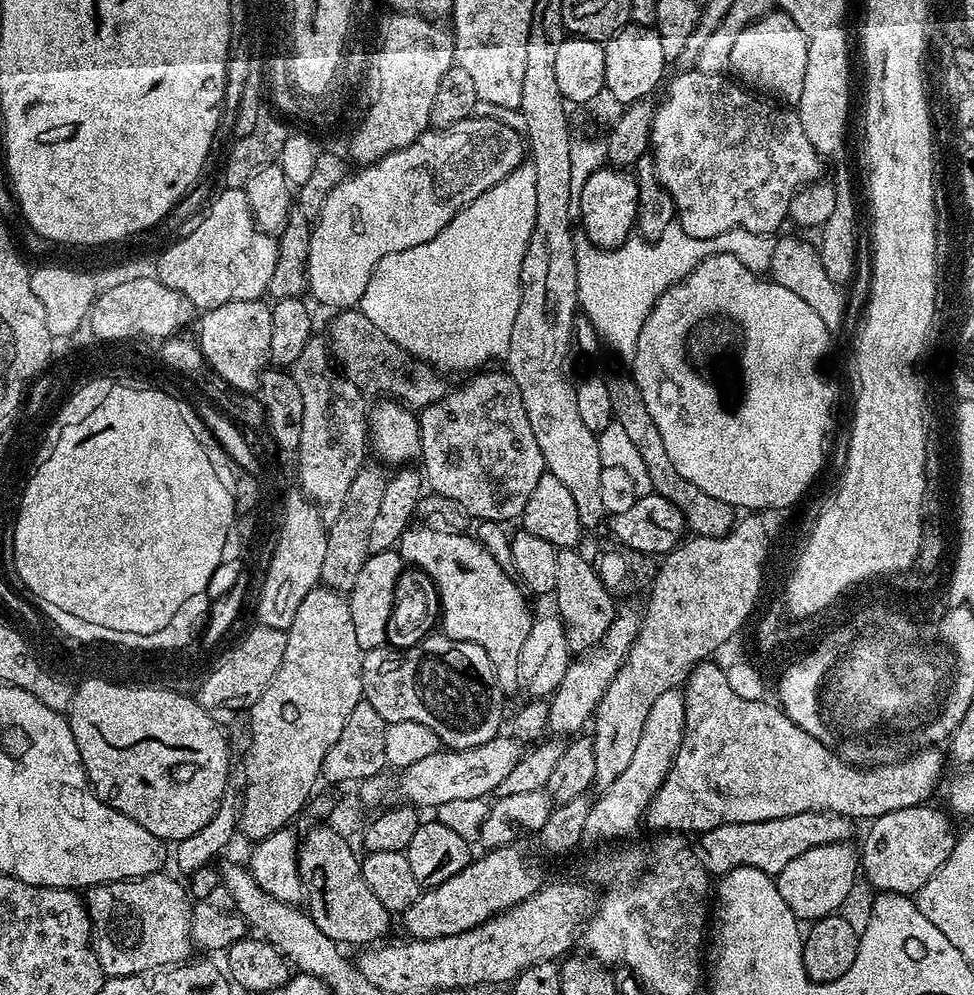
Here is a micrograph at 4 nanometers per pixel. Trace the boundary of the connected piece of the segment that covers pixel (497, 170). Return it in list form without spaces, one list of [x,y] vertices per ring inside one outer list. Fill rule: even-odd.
[[[473,114],[449,128],[432,128],[423,132],[417,140],[410,142],[410,146],[394,154],[386,154],[373,164],[363,165],[356,170],[360,172],[353,171],[330,190],[320,215],[312,224],[310,254],[306,265],[310,296],[331,310],[356,308],[362,294],[366,294],[366,282],[370,282],[370,274],[374,274],[378,262],[382,262],[386,254],[410,250],[410,246],[422,246],[422,242],[430,242],[430,238],[443,230],[462,209],[470,206],[474,198],[498,186],[502,178],[525,163],[525,137],[492,116],[480,115]]]

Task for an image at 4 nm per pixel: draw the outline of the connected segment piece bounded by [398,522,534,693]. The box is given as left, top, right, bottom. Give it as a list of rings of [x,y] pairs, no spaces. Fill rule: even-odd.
[[[416,522],[407,528],[400,539],[398,551],[405,565],[424,571],[436,584],[443,635],[451,640],[482,646],[494,666],[496,682],[501,689],[505,693],[519,689],[520,655],[534,621],[533,614],[528,613],[521,585],[513,579],[505,565],[504,569],[496,561],[495,554],[483,548],[474,537],[464,532],[449,532],[440,526],[427,528],[424,524],[427,523]]]

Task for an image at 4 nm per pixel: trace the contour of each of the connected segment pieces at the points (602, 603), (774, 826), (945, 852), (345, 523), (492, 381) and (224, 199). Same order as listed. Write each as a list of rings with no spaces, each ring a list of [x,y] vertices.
[[[561,548],[558,551],[558,574],[554,577],[556,591],[555,615],[565,626],[566,642],[572,654],[583,654],[606,634],[610,622],[616,617],[617,601],[600,580],[593,561],[575,548]]]
[[[803,812],[766,822],[734,822],[703,833],[700,844],[698,840],[698,851],[709,873],[723,874],[738,866],[754,866],[774,878],[786,870],[786,862],[794,862],[798,854],[806,854],[814,846],[851,841],[852,828],[854,822],[849,816],[834,812]]]
[[[925,802],[910,806],[906,810],[894,810],[894,814],[882,814],[867,825],[868,833],[864,836],[864,849],[862,847],[859,849],[858,860],[862,865],[863,879],[865,876],[873,884],[873,889],[912,896],[919,892],[922,885],[943,866],[946,858],[950,858],[958,835],[957,829],[952,829],[953,817],[943,807],[940,809],[931,808],[932,806],[931,803]]]
[[[365,466],[358,470],[354,482],[350,482],[350,494],[346,494],[346,506],[342,506],[342,514],[327,525],[326,555],[322,561],[320,575],[323,587],[332,588],[341,594],[347,594],[358,578],[358,570],[362,570],[362,562],[370,555],[370,526],[378,515],[378,505],[382,502],[382,490],[386,490],[386,472],[383,467]]]
[[[488,370],[469,375],[469,380],[461,388],[453,387],[438,402],[419,409],[419,459],[424,460],[422,476],[433,493],[453,499],[469,517],[512,520],[516,516],[517,519],[523,517],[526,502],[530,502],[534,486],[538,486],[538,478],[545,474],[542,450],[538,450],[534,430],[530,430],[530,418],[526,418],[526,405],[522,402],[518,382],[514,382],[514,378],[504,370],[484,371]]]
[[[225,187],[224,192],[216,192],[212,196],[214,206],[212,214],[203,220],[196,230],[184,235],[181,241],[169,243],[159,253],[160,261],[154,269],[155,275],[170,290],[178,290],[190,298],[193,309],[207,310],[214,306],[222,306],[226,302],[242,302],[243,300],[258,300],[267,293],[270,277],[274,274],[276,261],[276,240],[267,236],[254,222],[250,202],[243,188]]]

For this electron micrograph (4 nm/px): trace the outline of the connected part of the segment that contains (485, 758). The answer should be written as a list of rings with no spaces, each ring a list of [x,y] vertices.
[[[508,734],[495,736],[490,742],[482,742],[482,746],[435,752],[399,773],[399,799],[420,810],[435,810],[442,806],[442,802],[454,802],[457,798],[483,800],[491,797],[496,787],[509,776],[510,770],[518,766],[521,755],[520,741],[513,740]]]

